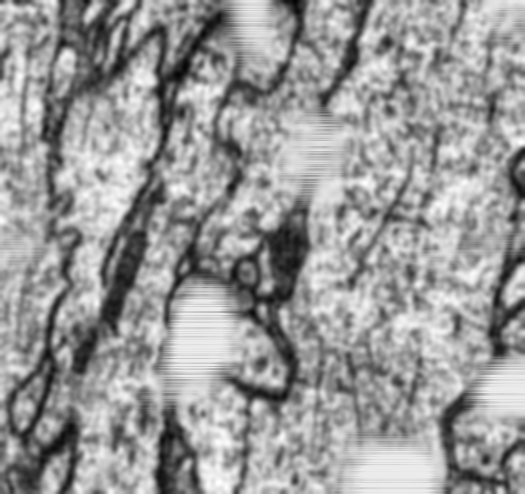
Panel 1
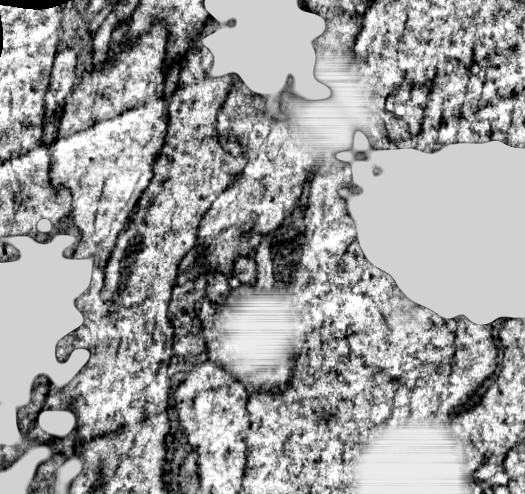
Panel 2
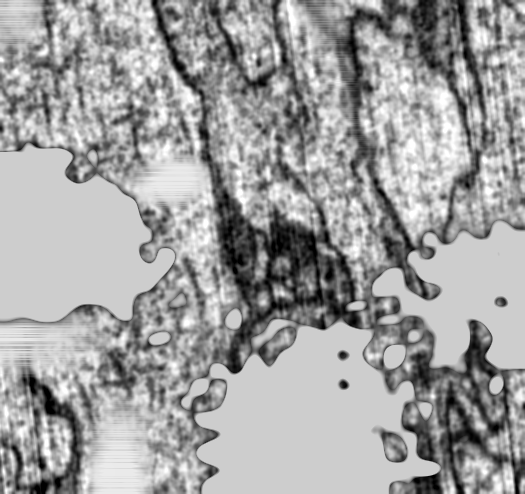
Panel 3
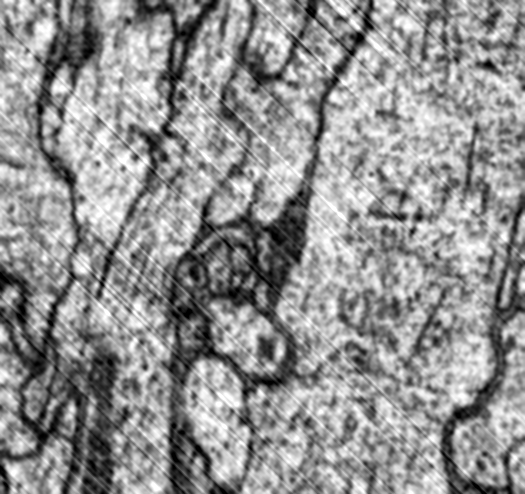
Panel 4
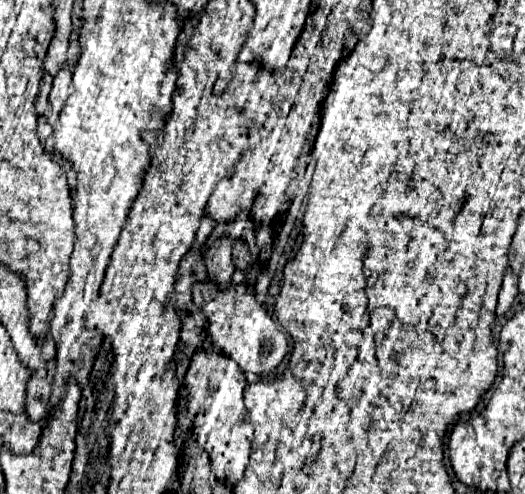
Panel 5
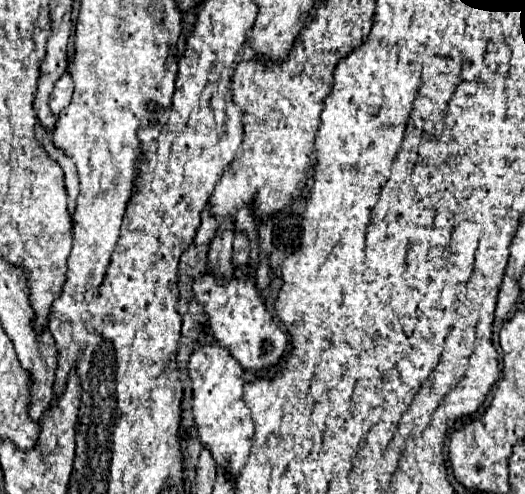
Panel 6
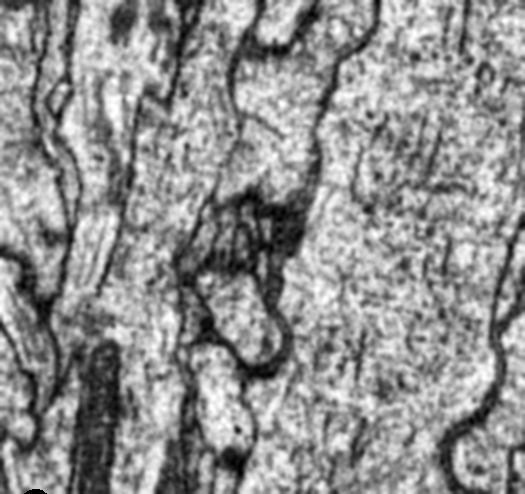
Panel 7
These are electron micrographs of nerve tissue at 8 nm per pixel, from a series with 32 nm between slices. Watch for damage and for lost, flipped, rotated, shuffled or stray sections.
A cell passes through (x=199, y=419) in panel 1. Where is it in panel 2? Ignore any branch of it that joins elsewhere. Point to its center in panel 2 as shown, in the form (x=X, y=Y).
(x=212, y=409)

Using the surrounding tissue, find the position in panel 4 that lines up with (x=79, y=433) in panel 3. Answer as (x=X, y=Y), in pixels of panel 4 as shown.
(x=445, y=433)

